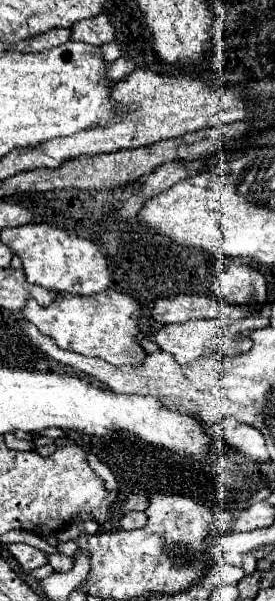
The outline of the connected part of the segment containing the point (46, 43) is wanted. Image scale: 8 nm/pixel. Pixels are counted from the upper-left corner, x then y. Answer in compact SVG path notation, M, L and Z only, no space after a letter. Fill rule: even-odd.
M50 29L48 33L30 37L28 45L30 45L30 51L46 51L46 49L54 49L66 41L70 41L70 29Z

